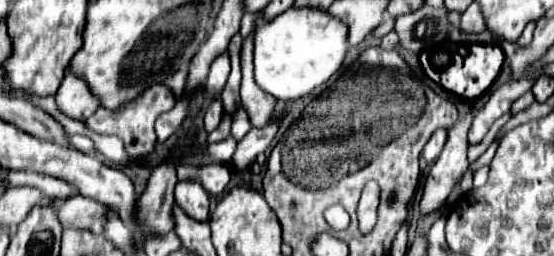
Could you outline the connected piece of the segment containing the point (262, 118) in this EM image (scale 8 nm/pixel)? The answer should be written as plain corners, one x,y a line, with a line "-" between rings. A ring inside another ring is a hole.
253,34
243,42
243,48
241,48
243,80
241,80
239,94
241,94
241,104
247,110
247,116
249,116
251,124
253,126
263,126
271,118
271,112
273,112
273,106
275,106
275,98
271,94
267,94
267,92
263,92
253,80
251,48
253,48

